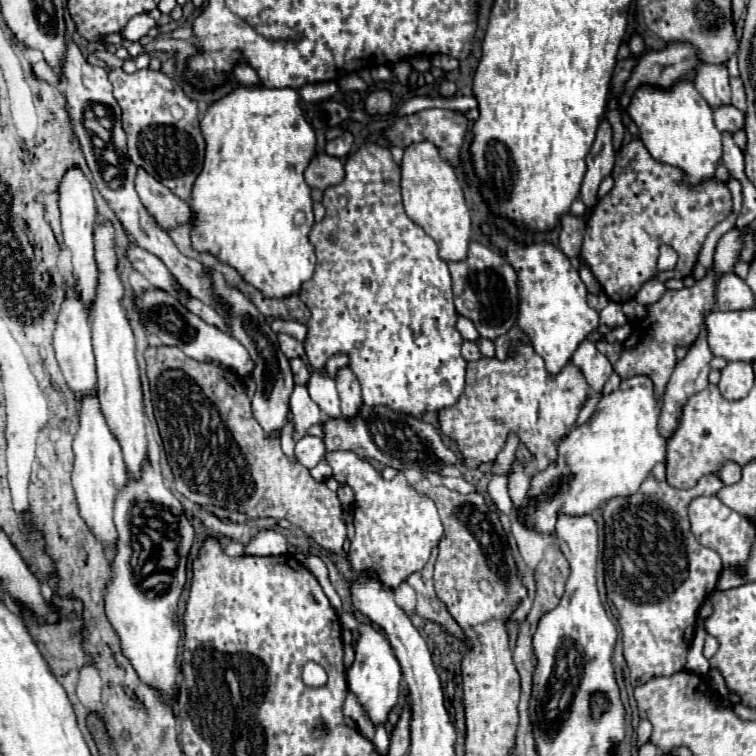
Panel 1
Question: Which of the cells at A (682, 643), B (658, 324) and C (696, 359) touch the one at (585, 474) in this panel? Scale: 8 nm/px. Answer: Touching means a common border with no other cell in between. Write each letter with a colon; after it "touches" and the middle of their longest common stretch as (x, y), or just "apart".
A: touches (626, 496)
B: touches (647, 378)
C: touches (658, 423)

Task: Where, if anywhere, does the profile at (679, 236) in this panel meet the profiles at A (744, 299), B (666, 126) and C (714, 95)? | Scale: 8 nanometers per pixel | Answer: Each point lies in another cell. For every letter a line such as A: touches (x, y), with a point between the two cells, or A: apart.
A: apart
B: touches (671, 165)
C: apart

